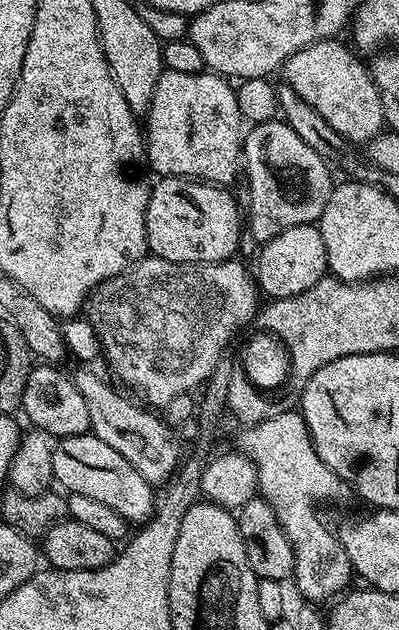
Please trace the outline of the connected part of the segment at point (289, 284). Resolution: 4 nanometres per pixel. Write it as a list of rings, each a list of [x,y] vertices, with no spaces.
[[[300,224],[296,228],[284,228],[280,236],[268,240],[258,254],[256,281],[258,289],[267,299],[298,296],[308,292],[327,273],[324,236],[320,236],[317,225]]]

